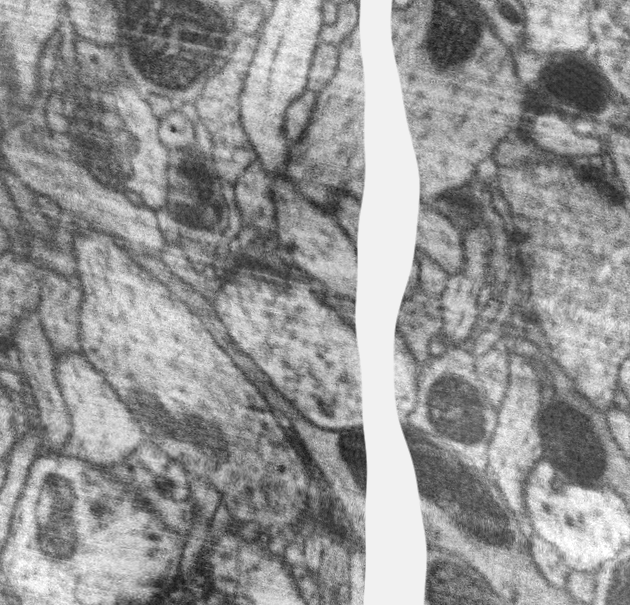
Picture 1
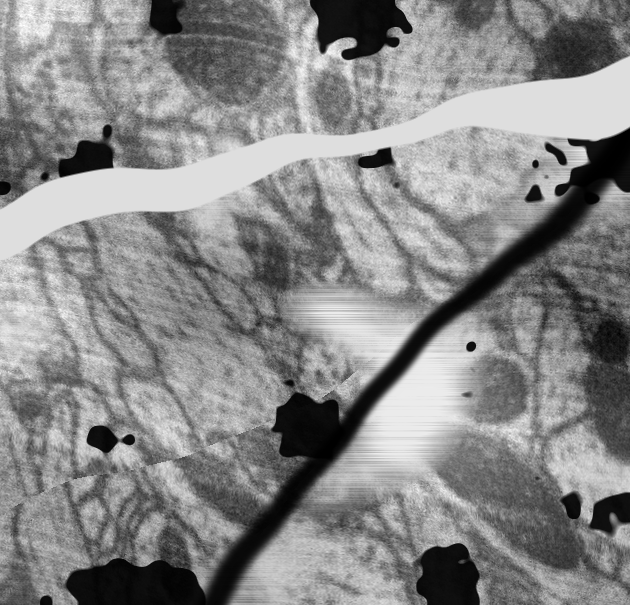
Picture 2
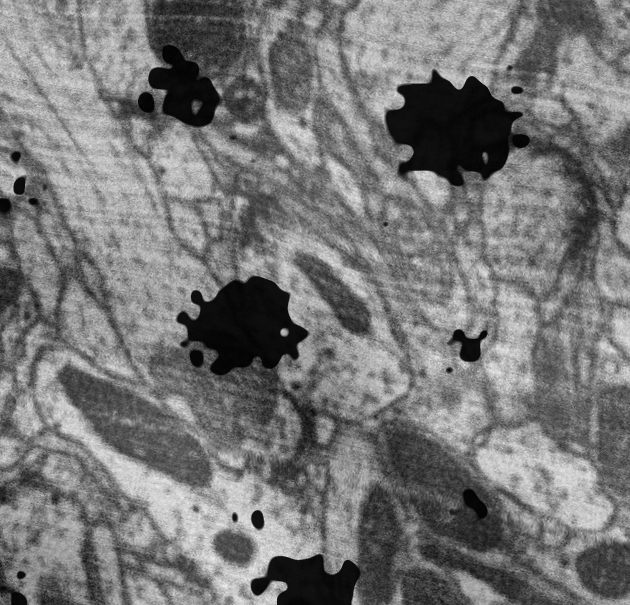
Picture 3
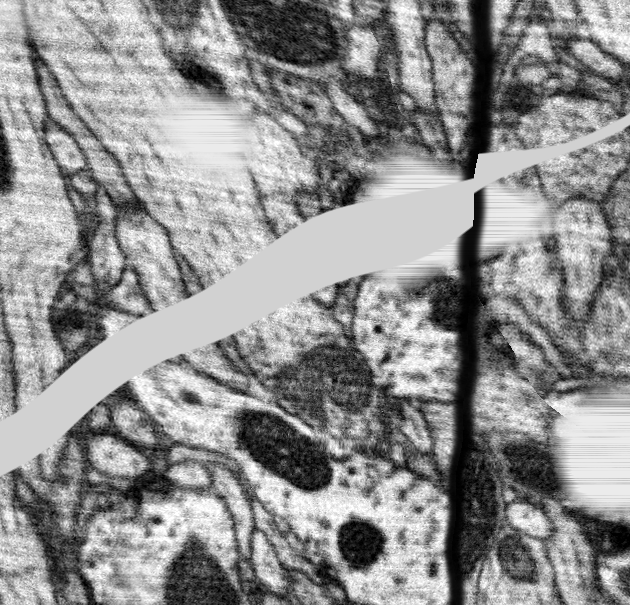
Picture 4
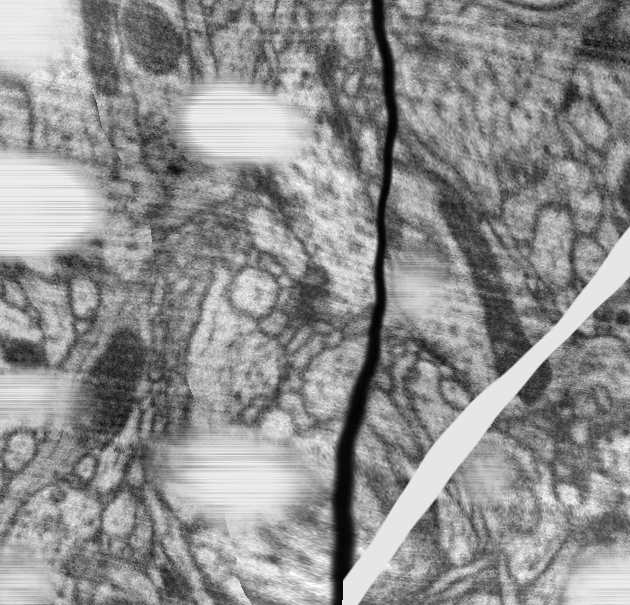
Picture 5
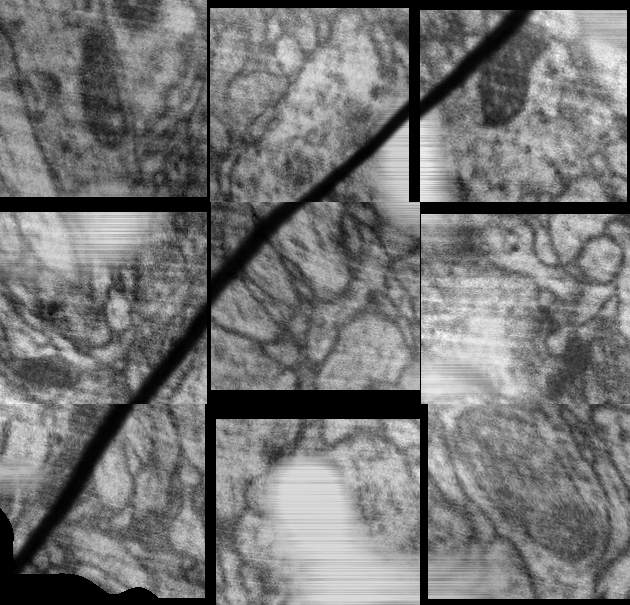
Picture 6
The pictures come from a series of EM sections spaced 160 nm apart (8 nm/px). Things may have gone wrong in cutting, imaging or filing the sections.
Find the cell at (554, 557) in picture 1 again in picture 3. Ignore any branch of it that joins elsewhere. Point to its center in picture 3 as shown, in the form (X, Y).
(525, 522)

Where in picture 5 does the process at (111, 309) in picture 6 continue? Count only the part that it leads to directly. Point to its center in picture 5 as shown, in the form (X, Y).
(85, 298)

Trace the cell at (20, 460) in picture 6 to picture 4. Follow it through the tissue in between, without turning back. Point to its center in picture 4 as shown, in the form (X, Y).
(114, 456)

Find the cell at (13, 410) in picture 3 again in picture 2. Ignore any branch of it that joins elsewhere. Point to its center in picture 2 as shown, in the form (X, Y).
(119, 482)

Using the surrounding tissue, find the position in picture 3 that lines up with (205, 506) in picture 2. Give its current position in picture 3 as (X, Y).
(126, 443)

